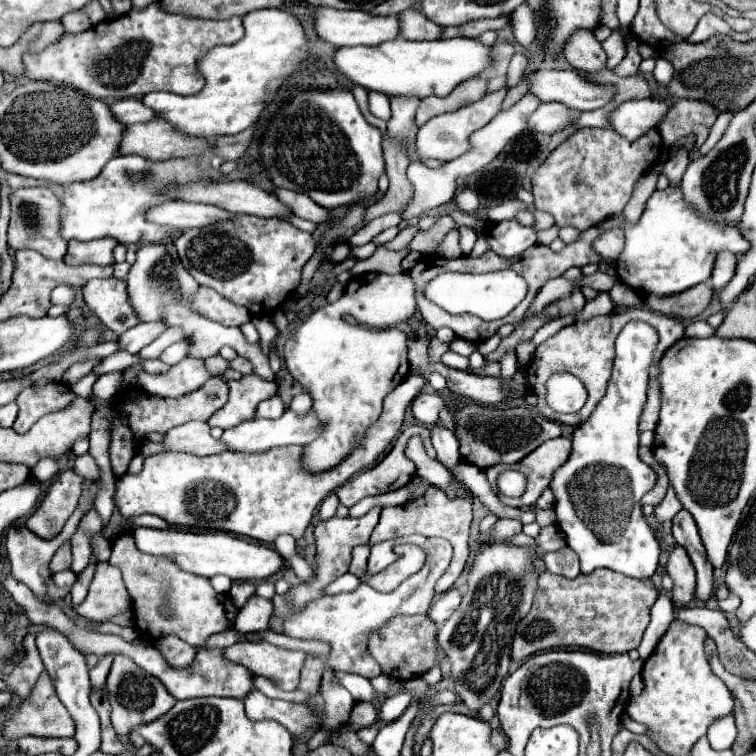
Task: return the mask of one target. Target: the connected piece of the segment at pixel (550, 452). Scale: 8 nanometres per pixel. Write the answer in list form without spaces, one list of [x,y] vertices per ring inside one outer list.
[[[559,436],[559,438],[543,442],[537,450],[533,450],[529,456],[525,456],[521,462],[513,464],[513,466],[507,466],[507,464],[491,466],[487,470],[487,478],[489,478],[491,486],[495,486],[495,480],[501,472],[511,470],[511,468],[523,472],[529,480],[525,494],[521,498],[501,496],[501,502],[507,506],[515,506],[515,508],[533,506],[537,502],[537,498],[543,494],[543,490],[549,488],[555,470],[567,462],[569,454],[571,454],[571,440]]]

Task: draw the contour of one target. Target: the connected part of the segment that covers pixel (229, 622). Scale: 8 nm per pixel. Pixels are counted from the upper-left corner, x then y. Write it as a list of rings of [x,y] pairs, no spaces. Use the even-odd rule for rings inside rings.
[[[124,532],[115,539],[111,545],[109,563],[123,572],[123,580],[133,600],[133,612],[137,628],[145,624],[147,632],[153,636],[163,634],[177,634],[187,644],[199,648],[207,642],[207,638],[215,632],[223,632],[233,626],[237,616],[237,606],[231,602],[229,596],[221,596],[213,590],[209,578],[183,572],[173,560],[167,556],[151,556],[143,554],[133,540],[133,532]],[[229,600],[229,606],[227,606]],[[159,608],[167,608],[173,612],[171,618],[159,616]]]

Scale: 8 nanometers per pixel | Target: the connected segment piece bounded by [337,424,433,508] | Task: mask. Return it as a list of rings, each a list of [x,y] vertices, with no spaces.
[[[423,424],[407,426],[407,428],[401,432],[401,436],[395,440],[391,452],[389,452],[377,466],[373,466],[373,468],[361,472],[361,474],[357,474],[353,480],[345,482],[345,484],[337,490],[337,496],[339,496],[341,504],[345,504],[347,508],[351,508],[351,506],[355,506],[355,504],[357,504],[361,498],[365,498],[365,496],[375,496],[375,494],[391,492],[391,490],[403,488],[409,480],[413,480],[413,476],[415,476],[415,464],[405,456],[405,444],[407,444],[407,440],[409,440],[411,436],[415,436],[415,434],[419,434],[419,436],[423,438],[423,442],[425,442],[425,446],[427,446],[427,452],[433,456],[433,446],[431,446],[431,442],[427,440],[427,426],[423,426]]]

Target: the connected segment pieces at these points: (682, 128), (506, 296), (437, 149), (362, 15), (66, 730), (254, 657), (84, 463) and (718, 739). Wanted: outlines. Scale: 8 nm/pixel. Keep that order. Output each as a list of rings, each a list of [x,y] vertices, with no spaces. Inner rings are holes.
[[[679,100],[671,106],[667,118],[659,126],[663,144],[671,148],[675,142],[685,138],[687,134],[693,134],[695,140],[703,144],[705,142],[703,132],[709,132],[715,118],[717,118],[717,112],[709,104],[695,102],[695,100],[689,100],[689,102]]]
[[[497,270],[487,274],[439,274],[427,284],[425,294],[449,314],[475,314],[483,320],[499,320],[507,316],[527,294],[527,282],[513,270]]]
[[[509,86],[493,92],[493,94],[487,94],[483,100],[471,104],[471,106],[465,106],[465,108],[459,108],[455,112],[445,112],[443,116],[435,116],[431,118],[427,124],[423,124],[419,128],[419,136],[417,136],[417,152],[421,158],[437,158],[437,160],[455,160],[457,156],[461,156],[463,152],[467,152],[471,148],[471,142],[469,142],[469,136],[483,128],[485,124],[489,124],[493,120],[493,116],[499,114],[501,110],[501,104],[505,100],[509,92]]]
[[[317,8],[315,30],[323,40],[327,40],[339,48],[343,48],[343,46],[379,46],[387,40],[395,40],[397,36],[401,36],[397,14],[371,16],[361,10],[335,10],[335,8]]]
[[[43,672],[31,692],[31,698],[25,700],[19,708],[19,712],[11,714],[5,722],[5,736],[7,738],[19,738],[19,736],[45,736],[45,738],[67,738],[75,734],[75,724],[67,712],[67,708],[61,704],[61,700],[55,694],[53,682],[47,672]]]
[[[237,642],[225,650],[231,662],[251,668],[257,676],[267,676],[283,690],[295,690],[307,658],[305,652],[277,648],[267,642]]]
[[[91,454],[79,456],[75,460],[75,472],[79,472],[81,476],[87,476],[91,480],[99,478],[99,474],[101,474],[101,470],[99,470],[99,466],[97,466],[97,462],[95,462],[95,458]]]
[[[727,714],[727,716],[721,716],[721,718],[713,720],[709,730],[707,730],[707,738],[709,738],[713,750],[731,748],[735,736],[737,736],[737,730],[735,730],[733,714]]]

